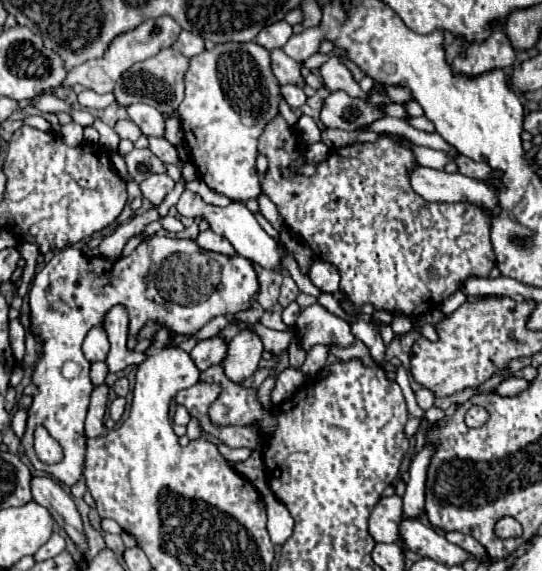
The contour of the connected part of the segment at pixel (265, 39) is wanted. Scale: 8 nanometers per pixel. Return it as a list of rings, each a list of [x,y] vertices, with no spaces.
[[[281,20],[263,28],[263,32],[259,32],[255,42],[267,50],[273,50],[273,48],[283,48],[283,44],[287,44],[291,36],[293,36],[293,28],[285,20]]]

